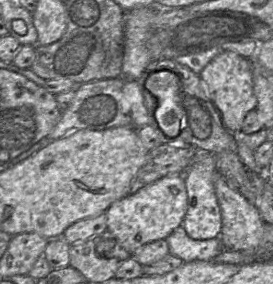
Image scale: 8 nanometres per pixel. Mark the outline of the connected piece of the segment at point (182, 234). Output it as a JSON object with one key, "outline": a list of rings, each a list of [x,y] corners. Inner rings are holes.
{"outline":[[[182,224],[165,238],[169,247],[169,254],[183,260],[191,262],[195,260],[210,261],[223,251],[220,238],[194,240],[190,238]]]}

